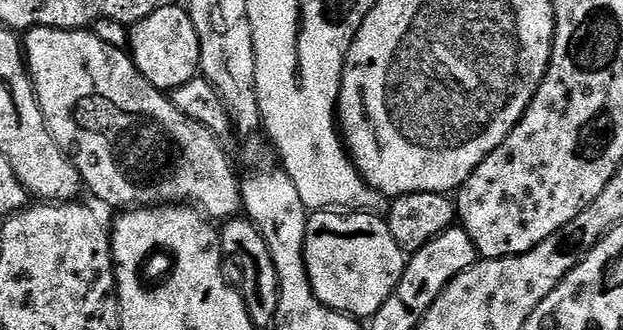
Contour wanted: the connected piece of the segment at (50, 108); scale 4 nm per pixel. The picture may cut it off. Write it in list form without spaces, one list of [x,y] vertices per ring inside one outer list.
[[[29,28],[26,35],[22,40],[22,51],[24,53],[24,59],[28,65],[28,74],[32,77],[32,85],[34,86],[34,90],[36,91],[36,97],[38,98],[38,102],[40,103],[40,108],[44,111],[44,121],[46,122],[46,126],[50,130],[50,134],[54,138],[54,142],[56,145],[64,151],[64,155],[68,157],[69,160],[75,163],[76,168],[80,172],[80,179],[82,181],[83,187],[85,189],[88,188],[93,192],[94,195],[97,196],[98,199],[101,200],[104,204],[109,204],[110,207],[116,208],[115,210],[131,210],[135,207],[138,208],[147,208],[149,206],[176,206],[181,202],[186,202],[182,200],[189,200],[187,202],[189,205],[194,206],[196,212],[203,214],[209,221],[217,222],[216,220],[220,220],[219,222],[227,222],[233,217],[237,215],[241,211],[242,205],[240,202],[240,180],[238,179],[238,172],[236,176],[236,172],[232,169],[232,164],[228,161],[228,156],[224,153],[224,148],[219,144],[217,137],[214,133],[211,132],[210,129],[202,127],[198,122],[194,122],[190,119],[186,114],[182,114],[180,111],[176,109],[175,106],[172,105],[171,99],[163,91],[160,91],[155,88],[155,86],[151,85],[150,82],[146,80],[142,76],[142,74],[136,69],[135,62],[132,60],[131,55],[124,48],[115,48],[114,46],[106,46],[106,42],[102,42],[99,38],[96,37],[95,31],[92,30],[62,30],[61,28]]]

